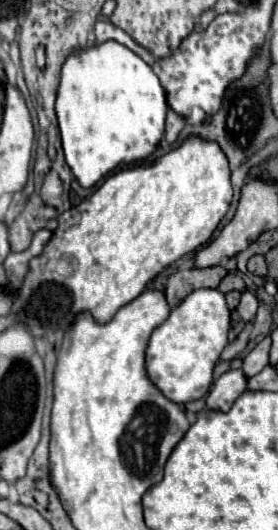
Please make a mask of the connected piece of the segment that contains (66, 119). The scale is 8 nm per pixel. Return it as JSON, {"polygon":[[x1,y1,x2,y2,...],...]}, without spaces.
{"polygon":[[105,41,65,59,55,113,67,165,81,187,93,187,117,165,153,153,165,131,167,99,151,65,125,45]]}

